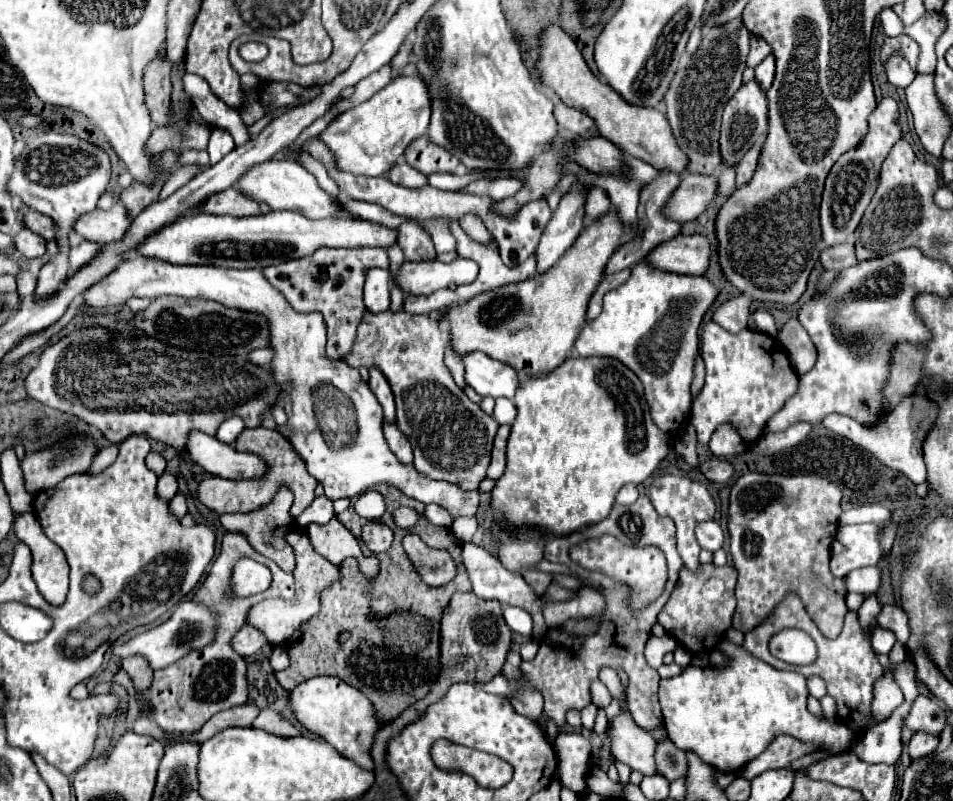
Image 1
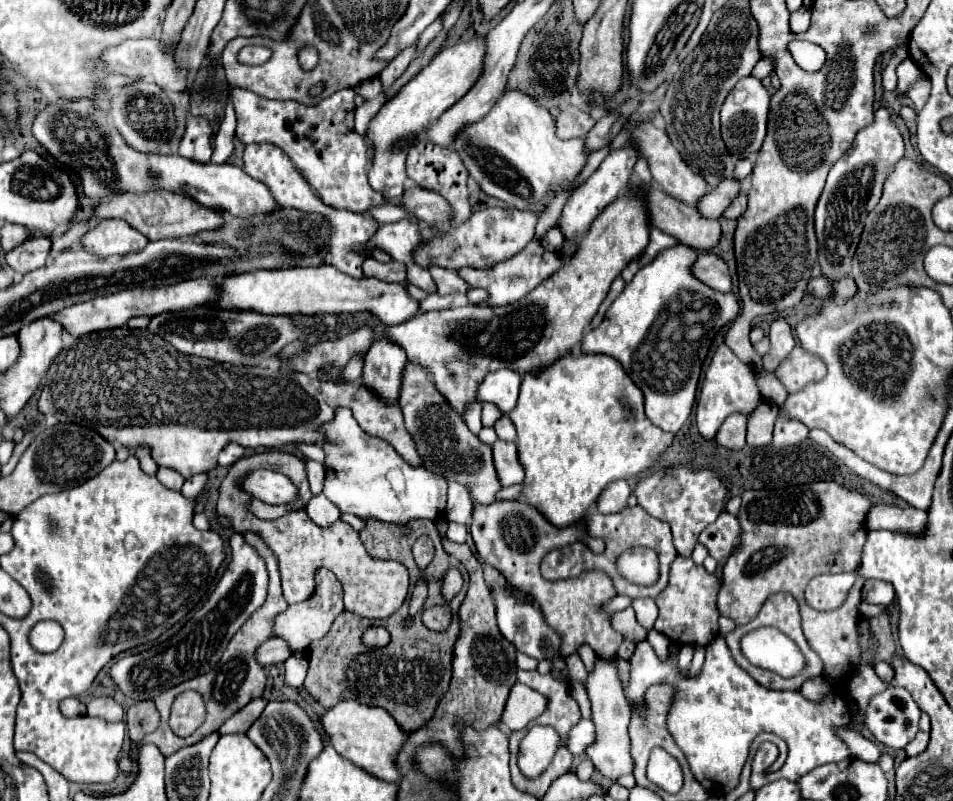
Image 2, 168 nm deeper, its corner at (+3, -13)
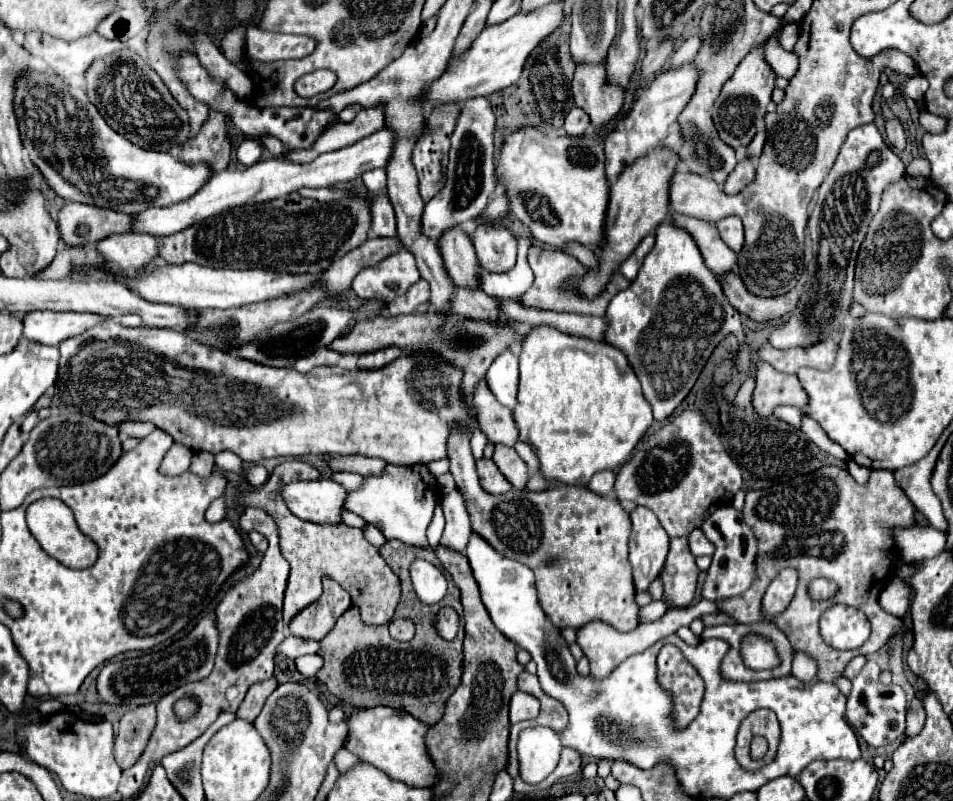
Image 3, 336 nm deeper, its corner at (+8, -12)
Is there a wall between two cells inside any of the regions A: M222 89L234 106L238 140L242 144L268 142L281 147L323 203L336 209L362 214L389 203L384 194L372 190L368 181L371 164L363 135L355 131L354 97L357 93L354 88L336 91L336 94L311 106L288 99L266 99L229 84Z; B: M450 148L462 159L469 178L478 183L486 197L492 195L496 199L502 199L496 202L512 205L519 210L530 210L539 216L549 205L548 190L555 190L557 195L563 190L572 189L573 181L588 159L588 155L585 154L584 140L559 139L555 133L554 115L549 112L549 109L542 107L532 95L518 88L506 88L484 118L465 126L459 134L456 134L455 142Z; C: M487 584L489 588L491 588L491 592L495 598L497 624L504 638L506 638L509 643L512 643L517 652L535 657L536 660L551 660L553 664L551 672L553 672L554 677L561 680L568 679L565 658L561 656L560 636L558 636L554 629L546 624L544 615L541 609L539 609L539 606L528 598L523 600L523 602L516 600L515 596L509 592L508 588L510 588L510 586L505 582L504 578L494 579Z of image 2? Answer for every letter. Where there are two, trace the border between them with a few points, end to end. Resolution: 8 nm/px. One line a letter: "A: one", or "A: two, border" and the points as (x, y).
A: one
B: one
C: one

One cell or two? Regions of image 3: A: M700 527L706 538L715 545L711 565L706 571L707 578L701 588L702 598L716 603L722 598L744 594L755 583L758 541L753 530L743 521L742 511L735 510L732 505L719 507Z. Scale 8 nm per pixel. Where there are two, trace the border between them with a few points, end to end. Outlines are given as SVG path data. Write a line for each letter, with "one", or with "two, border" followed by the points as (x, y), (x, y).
A: one

